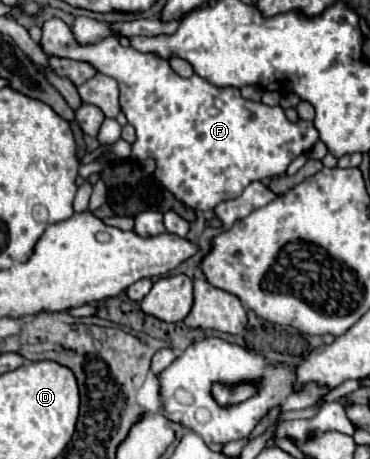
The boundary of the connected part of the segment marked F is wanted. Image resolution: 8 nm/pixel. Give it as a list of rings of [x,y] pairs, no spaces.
[[[50,19],[42,25],[40,47],[46,55],[68,57],[74,61],[92,63],[92,67],[118,81],[120,107],[128,123],[136,129],[136,141],[132,143],[132,159],[154,159],[154,177],[184,205],[192,209],[214,209],[226,199],[236,199],[242,189],[252,181],[264,181],[286,173],[290,161],[302,153],[308,153],[318,141],[318,131],[310,121],[290,123],[282,107],[268,107],[264,103],[246,101],[238,89],[218,89],[200,75],[188,79],[176,75],[164,57],[152,53],[140,53],[132,47],[122,47],[118,39],[108,37],[94,45],[78,45],[70,27],[60,19]]]

